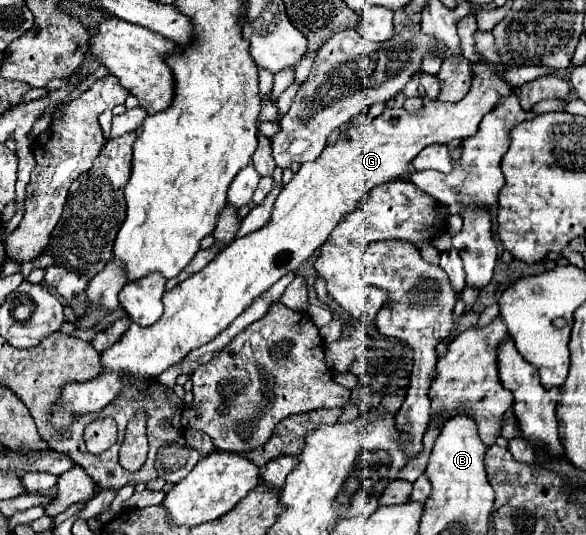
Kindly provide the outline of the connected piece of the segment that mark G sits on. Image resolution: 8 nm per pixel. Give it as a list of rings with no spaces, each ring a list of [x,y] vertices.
[[[477,31],[473,39],[479,61],[471,65],[473,83],[461,101],[427,101],[421,111],[415,113],[387,107],[369,125],[355,125],[341,131],[333,147],[327,145],[315,161],[303,163],[295,177],[281,189],[265,227],[235,239],[205,269],[167,291],[163,295],[165,313],[161,319],[149,327],[133,323],[115,345],[101,353],[101,373],[95,379],[63,385],[51,409],[51,425],[55,431],[69,431],[77,417],[107,407],[133,379],[155,379],[193,349],[213,341],[253,303],[253,299],[261,297],[283,275],[307,261],[325,243],[337,223],[361,203],[363,195],[383,183],[401,179],[421,149],[477,133],[483,115],[493,111],[497,101],[505,99],[505,95],[511,95],[513,87],[499,75],[507,65],[501,63],[501,55],[497,55],[493,31]]]

